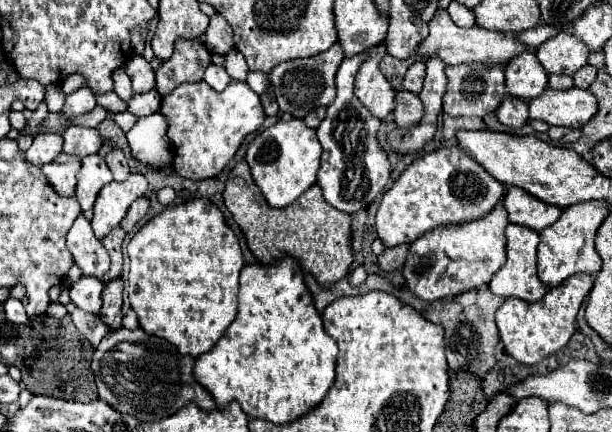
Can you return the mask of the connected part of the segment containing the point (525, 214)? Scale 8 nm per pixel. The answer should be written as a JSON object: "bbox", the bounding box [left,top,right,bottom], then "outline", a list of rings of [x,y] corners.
{"bbox":[503,187,563,231],"outline":[[[509,187],[503,205],[509,211],[511,223],[525,225],[535,231],[543,231],[545,227],[553,225],[563,211],[561,207],[549,207],[549,203],[533,199],[533,195],[525,195],[525,191],[519,187]]]}

